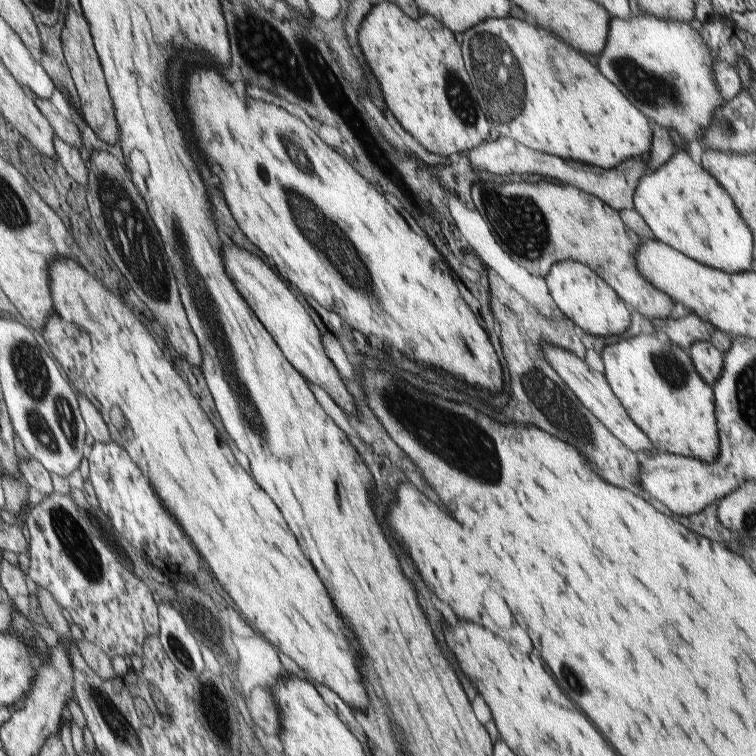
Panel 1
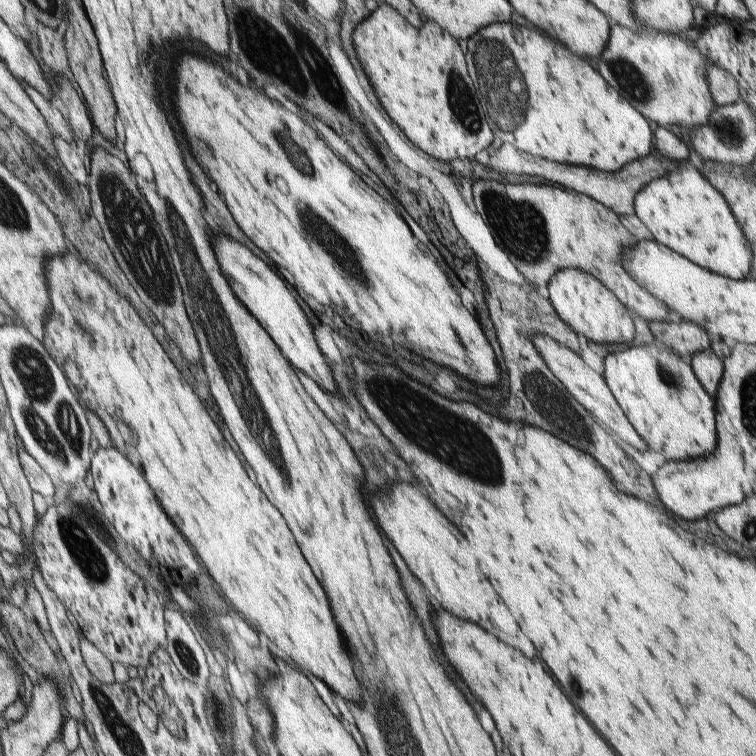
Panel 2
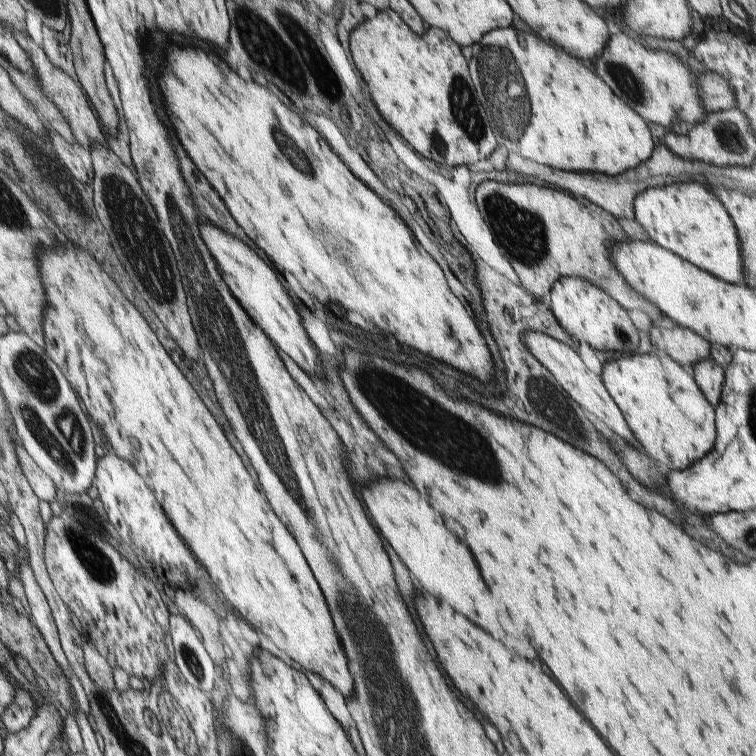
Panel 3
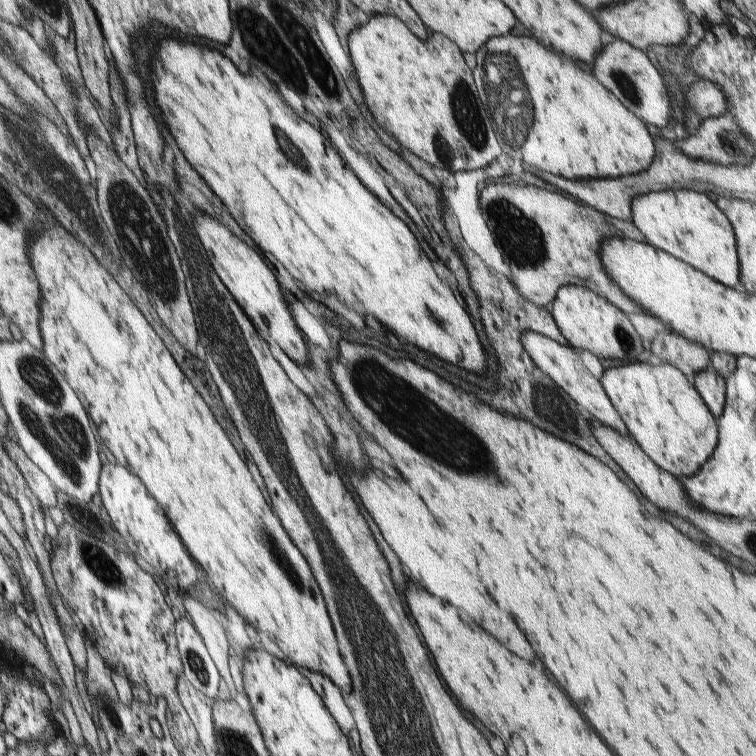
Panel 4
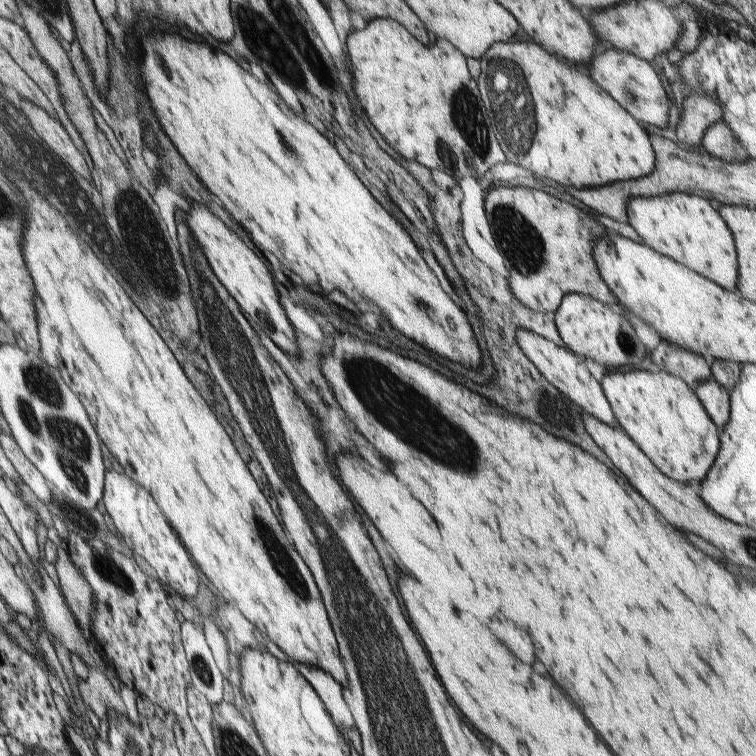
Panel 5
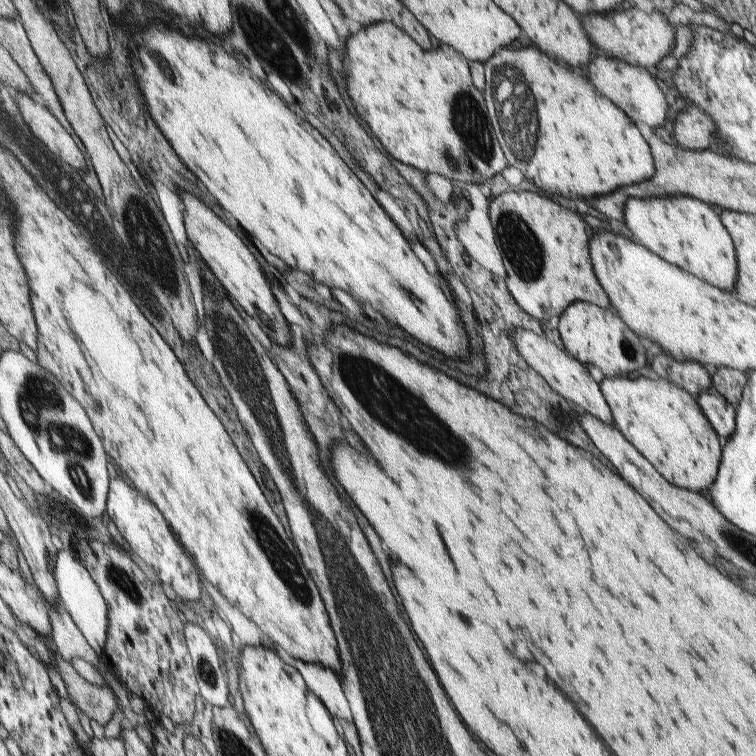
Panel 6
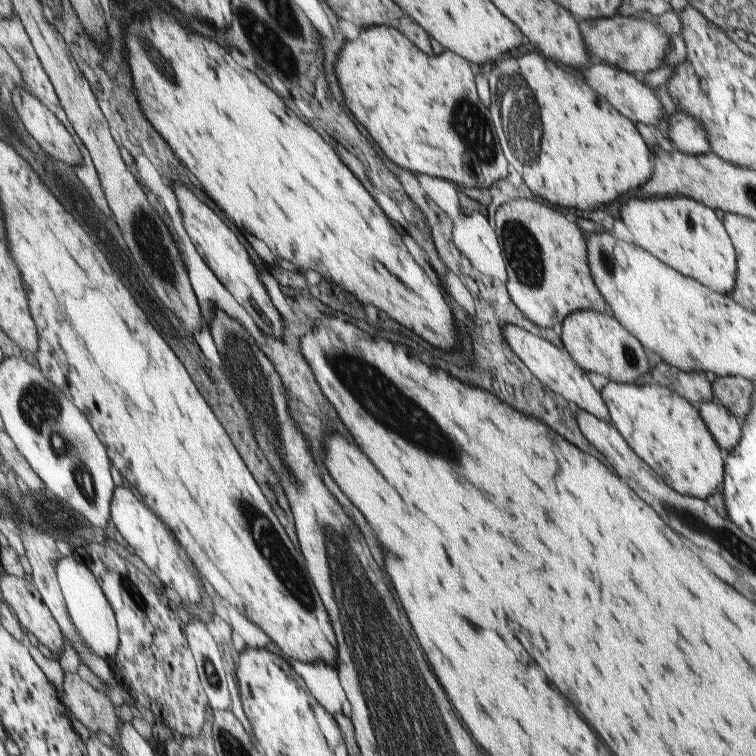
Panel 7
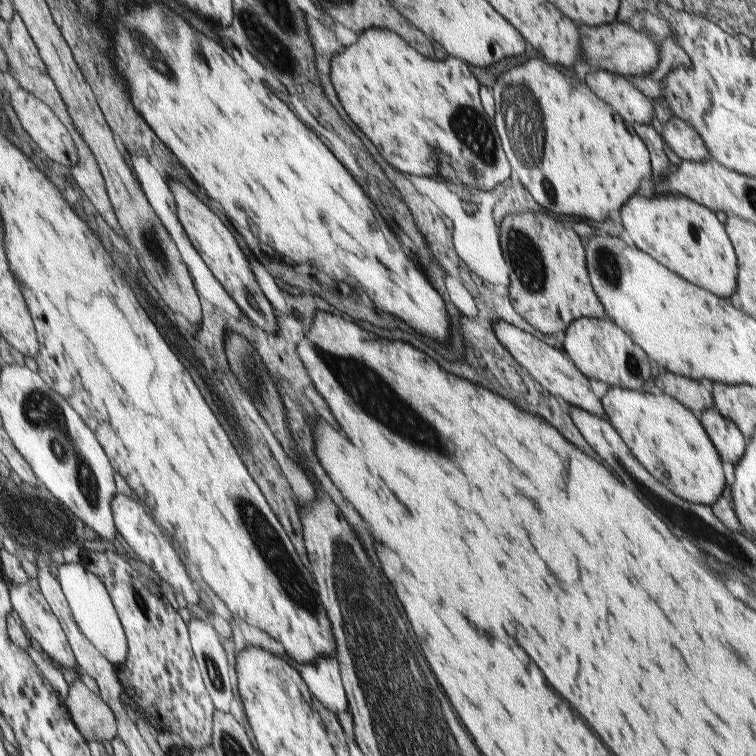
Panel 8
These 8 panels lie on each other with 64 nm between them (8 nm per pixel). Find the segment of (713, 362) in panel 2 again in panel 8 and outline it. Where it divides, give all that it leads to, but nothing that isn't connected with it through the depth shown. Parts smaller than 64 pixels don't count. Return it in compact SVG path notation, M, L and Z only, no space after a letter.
M716 408L706 409L700 421L724 464L728 463L735 467L745 456L747 447L746 439L740 429L731 420L724 418Z

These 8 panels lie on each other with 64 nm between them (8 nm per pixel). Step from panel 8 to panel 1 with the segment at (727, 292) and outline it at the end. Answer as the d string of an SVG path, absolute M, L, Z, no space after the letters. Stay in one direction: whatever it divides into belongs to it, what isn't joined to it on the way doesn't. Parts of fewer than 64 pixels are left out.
M684 148L656 171L641 178L633 203L654 236L664 244L710 268L736 274L750 271L753 236L730 195Z

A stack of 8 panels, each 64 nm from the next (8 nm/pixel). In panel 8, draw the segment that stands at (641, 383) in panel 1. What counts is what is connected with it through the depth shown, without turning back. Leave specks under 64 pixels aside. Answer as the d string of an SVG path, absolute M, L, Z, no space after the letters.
M610 387L601 403L604 405L606 416L616 432L622 437L638 462L641 462L642 466L648 469L654 479L682 500L697 505L706 505L710 508L717 503L717 500L724 494L727 485L724 462L708 438L701 421L694 416L691 410L664 393L655 396L650 393L618 387Z

